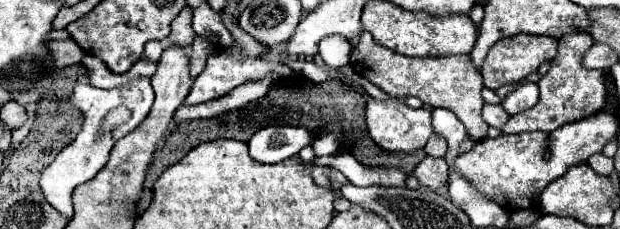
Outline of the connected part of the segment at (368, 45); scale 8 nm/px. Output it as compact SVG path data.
M363 31L359 37L359 43L355 45L351 53L351 65L357 73L361 73L361 59L363 59L363 77L375 83L379 89L393 97L407 97L415 95L423 103L429 103L431 107L445 107L451 109L461 123L465 125L469 137L473 141L481 141L487 137L489 125L481 117L483 107L483 77L481 73L469 63L469 55L445 55L445 57L405 57L395 51L389 51L387 47L375 43L369 31Z

